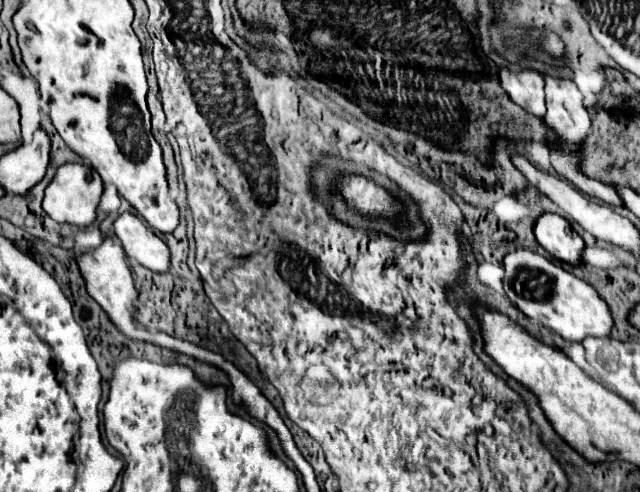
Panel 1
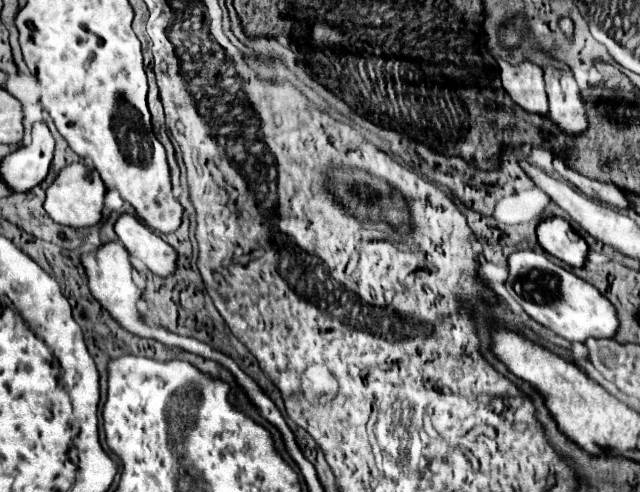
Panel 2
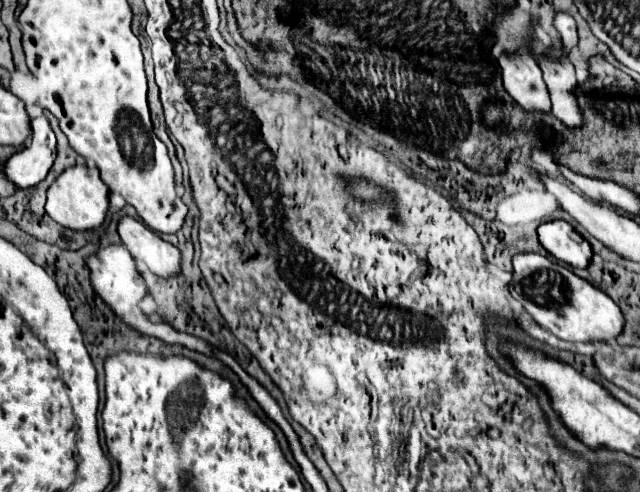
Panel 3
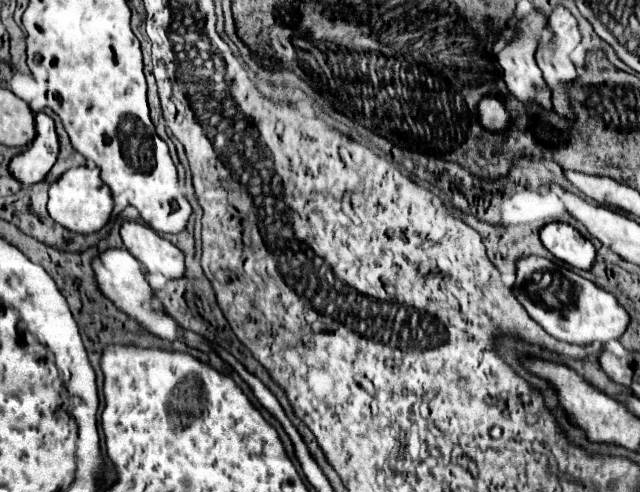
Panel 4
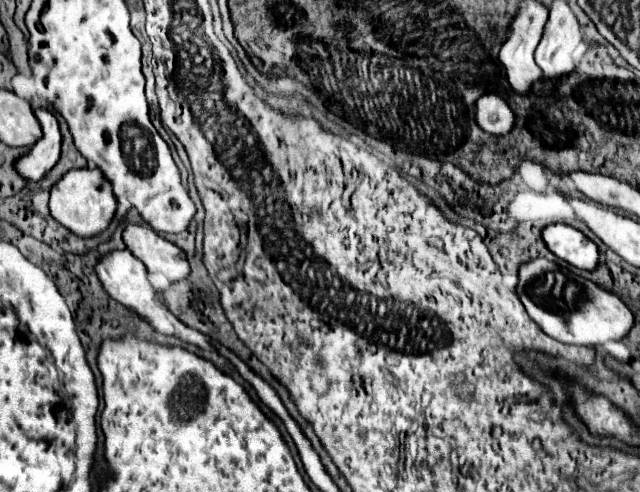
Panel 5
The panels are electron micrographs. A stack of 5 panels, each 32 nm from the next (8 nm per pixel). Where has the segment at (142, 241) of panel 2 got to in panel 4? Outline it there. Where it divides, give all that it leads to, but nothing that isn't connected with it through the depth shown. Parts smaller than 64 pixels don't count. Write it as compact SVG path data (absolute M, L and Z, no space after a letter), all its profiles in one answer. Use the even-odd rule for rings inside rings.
M126 220L120 226L120 236L128 252L142 262L150 274L162 274L168 280L184 276L184 254L146 224Z

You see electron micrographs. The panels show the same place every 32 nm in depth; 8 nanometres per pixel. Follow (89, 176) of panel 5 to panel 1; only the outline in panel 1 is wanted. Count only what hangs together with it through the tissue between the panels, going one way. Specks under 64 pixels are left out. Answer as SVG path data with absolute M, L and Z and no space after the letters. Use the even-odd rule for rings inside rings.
M68 162L56 170L52 182L46 186L42 208L52 220L60 224L66 222L74 226L88 226L96 218L96 206L100 202L100 196L102 196L102 180L94 172L94 168L88 168L76 162Z

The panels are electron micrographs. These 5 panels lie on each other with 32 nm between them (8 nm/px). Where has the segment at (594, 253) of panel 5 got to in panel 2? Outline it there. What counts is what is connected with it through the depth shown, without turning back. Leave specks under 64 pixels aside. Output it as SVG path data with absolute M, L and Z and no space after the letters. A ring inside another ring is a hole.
M560 216L544 218L536 226L536 236L538 236L540 246L554 258L558 258L570 266L576 266L576 268L584 266L588 246L584 242L584 238L578 240L580 235L564 218L560 218Z

